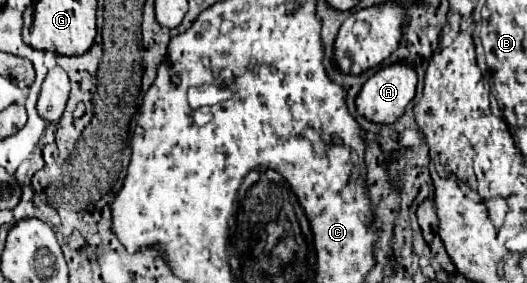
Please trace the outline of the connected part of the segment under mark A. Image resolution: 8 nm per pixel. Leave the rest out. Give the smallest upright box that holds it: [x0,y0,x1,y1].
[356,61,418,123]

